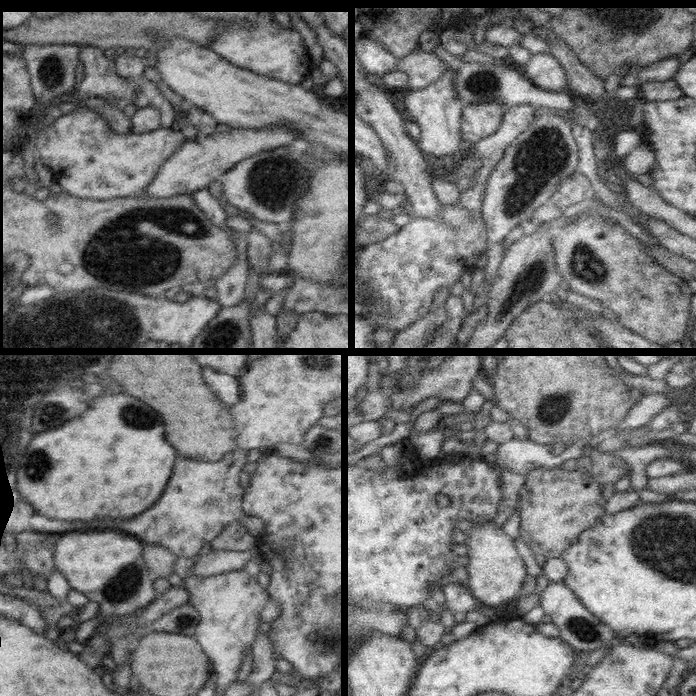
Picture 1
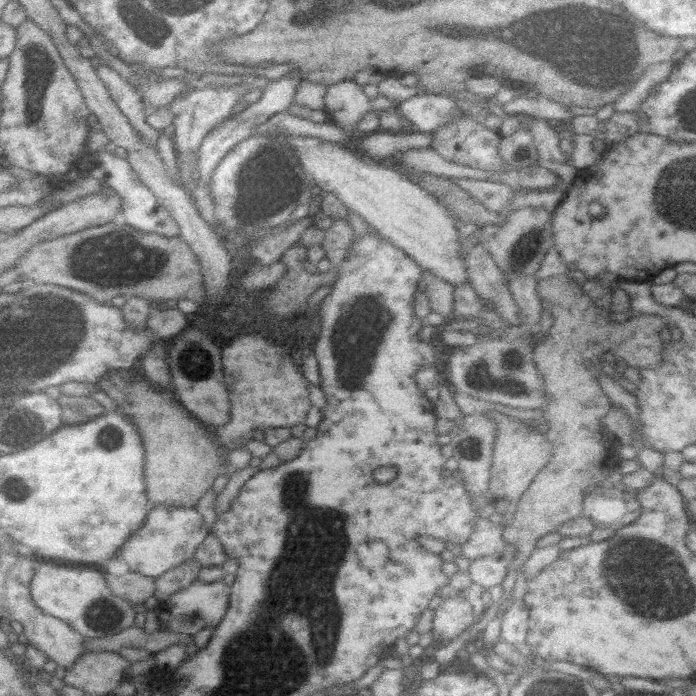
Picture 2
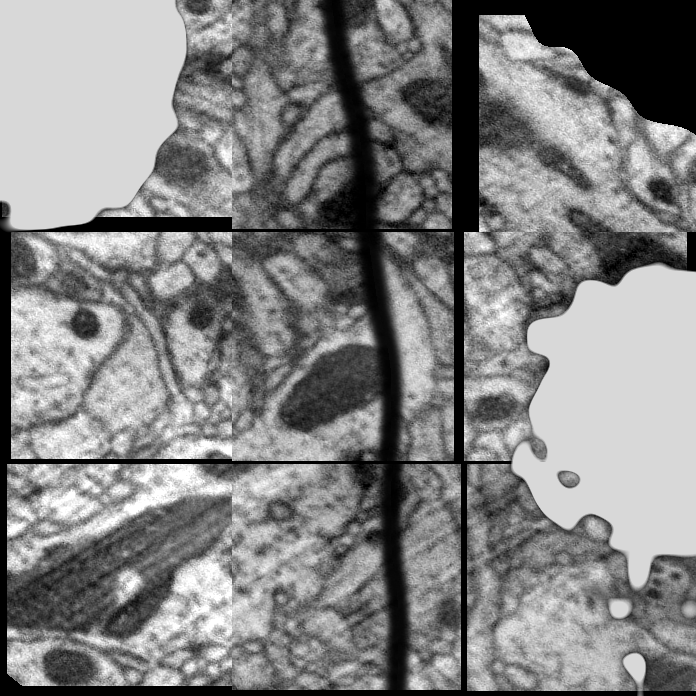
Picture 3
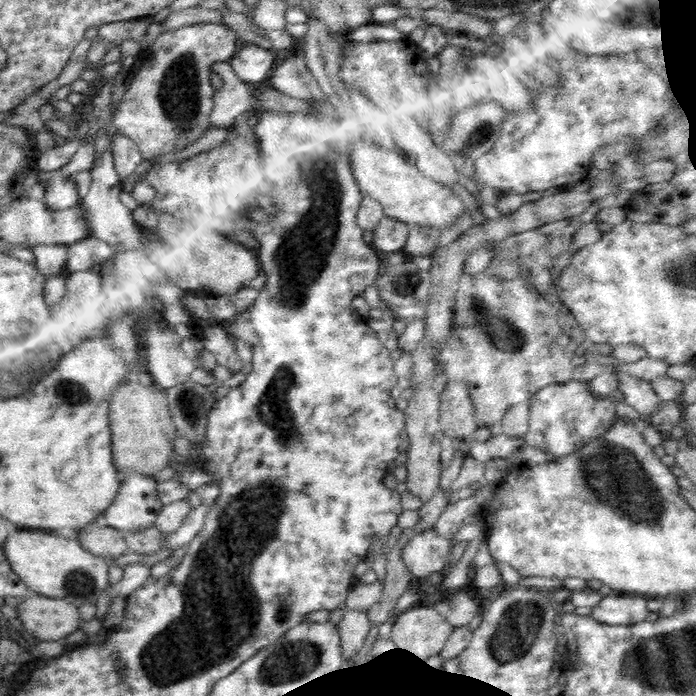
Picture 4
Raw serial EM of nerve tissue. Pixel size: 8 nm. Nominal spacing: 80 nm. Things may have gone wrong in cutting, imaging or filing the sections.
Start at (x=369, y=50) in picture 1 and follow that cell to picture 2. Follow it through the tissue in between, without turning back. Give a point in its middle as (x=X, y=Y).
(x=345, y=105)

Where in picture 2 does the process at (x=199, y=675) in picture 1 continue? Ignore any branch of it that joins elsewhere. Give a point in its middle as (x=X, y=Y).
(x=97, y=674)

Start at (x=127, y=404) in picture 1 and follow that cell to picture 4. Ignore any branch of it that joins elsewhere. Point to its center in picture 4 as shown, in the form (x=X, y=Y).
(x=6, y=459)

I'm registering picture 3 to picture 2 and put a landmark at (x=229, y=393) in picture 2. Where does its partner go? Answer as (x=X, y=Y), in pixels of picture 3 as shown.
(x=212, y=354)

